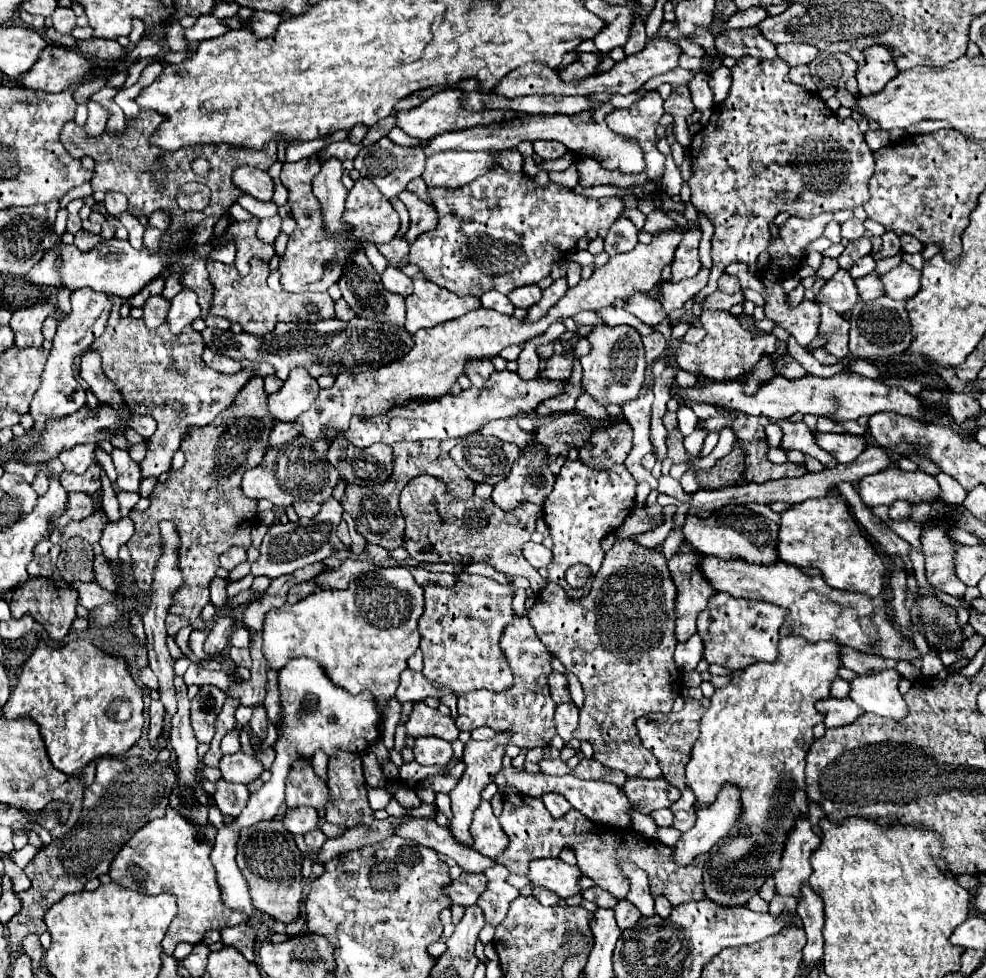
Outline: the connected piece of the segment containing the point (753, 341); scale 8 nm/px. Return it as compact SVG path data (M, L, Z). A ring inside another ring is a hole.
M703 311L701 313L701 325L707 331L705 339L699 343L681 343L677 349L677 363L681 369L689 371L689 373L701 373L713 381L731 381L731 379L739 379L741 375L745 375L747 371L751 371L751 367L761 359L763 353L773 353L775 351L775 337L773 335L763 335L757 337L755 333L743 329L737 321L737 317L733 317L731 313L725 311Z

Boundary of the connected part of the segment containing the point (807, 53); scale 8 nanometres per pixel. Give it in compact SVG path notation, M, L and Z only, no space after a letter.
M785 43L777 47L777 53L779 59L783 59L789 67L797 67L797 65L811 63L819 55L819 49L805 43Z

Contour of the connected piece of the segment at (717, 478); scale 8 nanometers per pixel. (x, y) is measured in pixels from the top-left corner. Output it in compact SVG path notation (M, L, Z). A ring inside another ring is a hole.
M739 441L733 443L733 449L729 455L717 459L711 471L699 471L693 467L693 473L703 489L719 489L719 487L731 487L739 485L743 473L745 473L745 453L739 445Z

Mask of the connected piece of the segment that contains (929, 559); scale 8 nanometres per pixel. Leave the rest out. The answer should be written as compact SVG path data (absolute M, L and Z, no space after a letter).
M947 527L923 529L921 549L925 555L927 581L953 597L963 597L965 585L955 575L953 545L951 545L951 537L947 533Z

